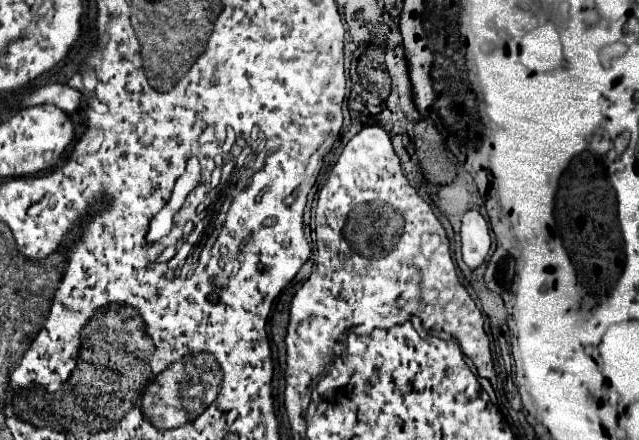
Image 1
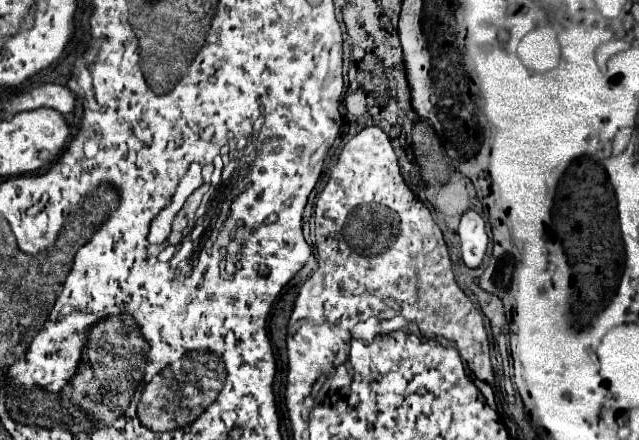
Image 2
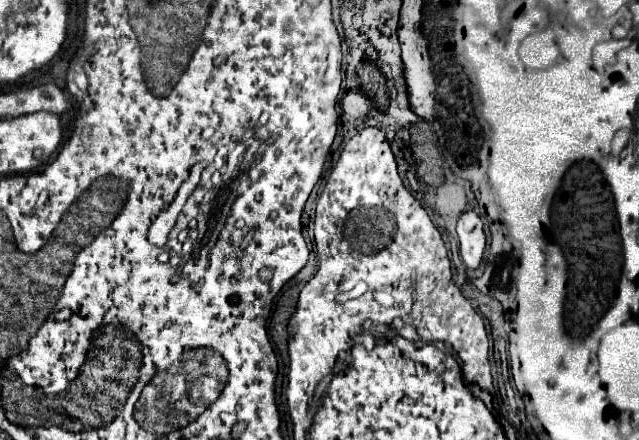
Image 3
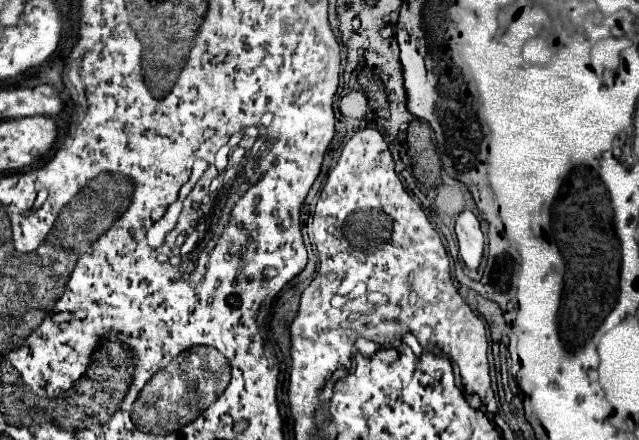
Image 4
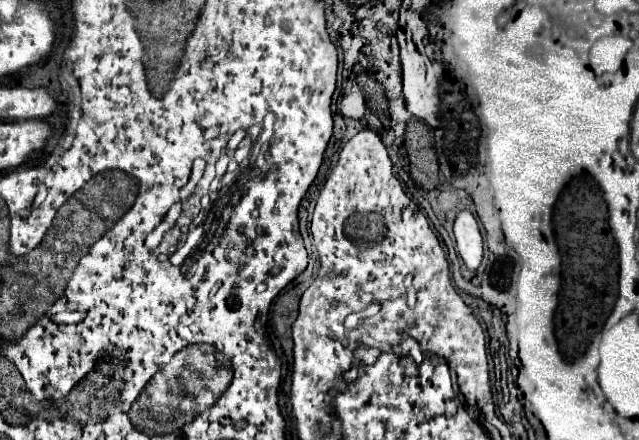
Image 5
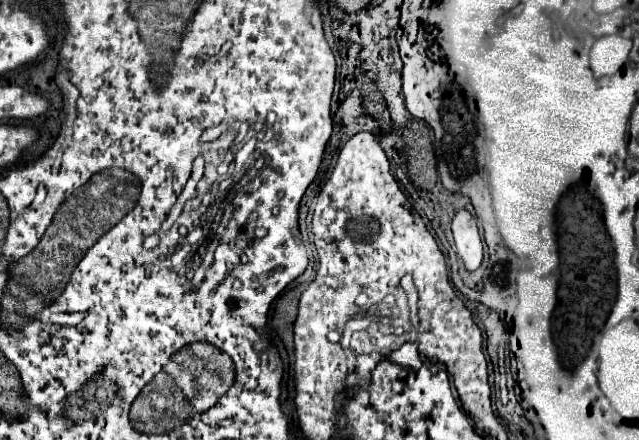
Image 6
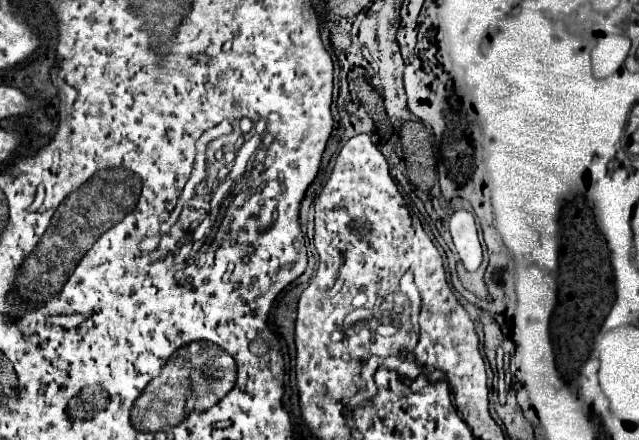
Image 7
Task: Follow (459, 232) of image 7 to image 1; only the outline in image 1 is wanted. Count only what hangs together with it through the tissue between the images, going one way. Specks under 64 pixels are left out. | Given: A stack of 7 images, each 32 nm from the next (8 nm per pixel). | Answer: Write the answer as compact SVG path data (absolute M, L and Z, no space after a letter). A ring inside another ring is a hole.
M468 210L462 216L462 228L460 228L460 240L462 240L462 258L468 268L478 268L484 264L488 250L490 250L490 232L488 222L484 216L476 210Z

